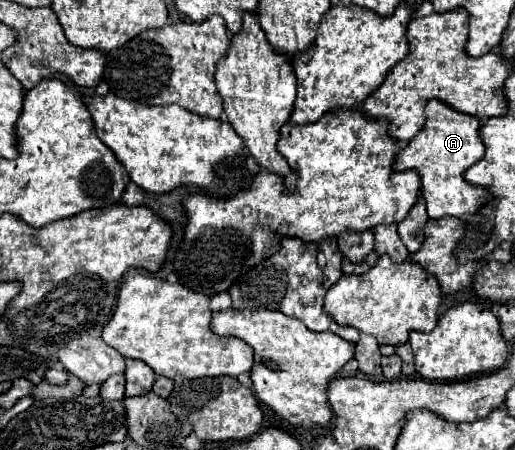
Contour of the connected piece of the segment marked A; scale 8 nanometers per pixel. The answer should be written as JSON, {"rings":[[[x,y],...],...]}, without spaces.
{"rings":[[[431,100],[425,106],[427,122],[425,128],[409,140],[409,144],[397,154],[393,168],[395,170],[417,170],[421,176],[421,192],[427,202],[429,218],[445,218],[445,216],[463,216],[473,214],[485,202],[489,202],[489,192],[483,186],[473,186],[465,182],[463,174],[469,166],[479,162],[485,154],[485,146],[479,138],[481,120],[471,114],[461,114],[441,100]]]}

